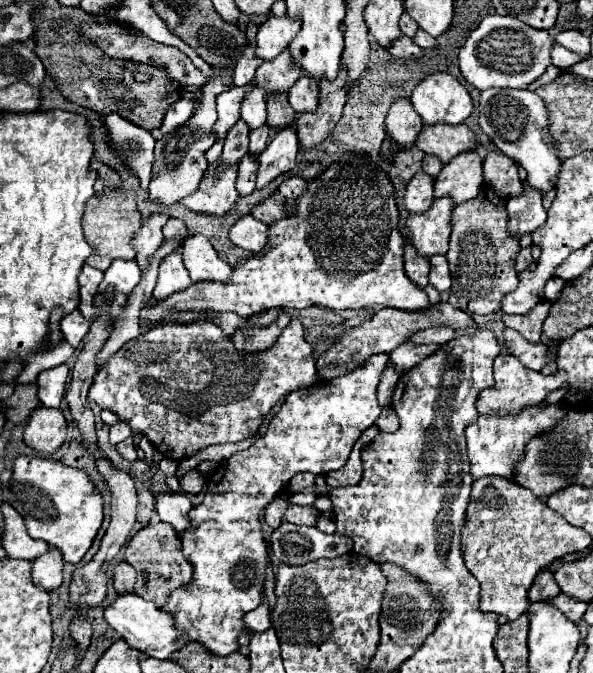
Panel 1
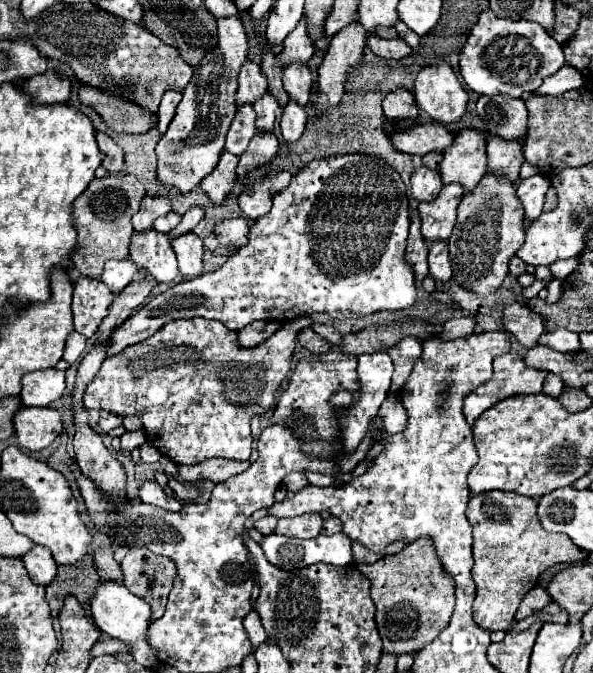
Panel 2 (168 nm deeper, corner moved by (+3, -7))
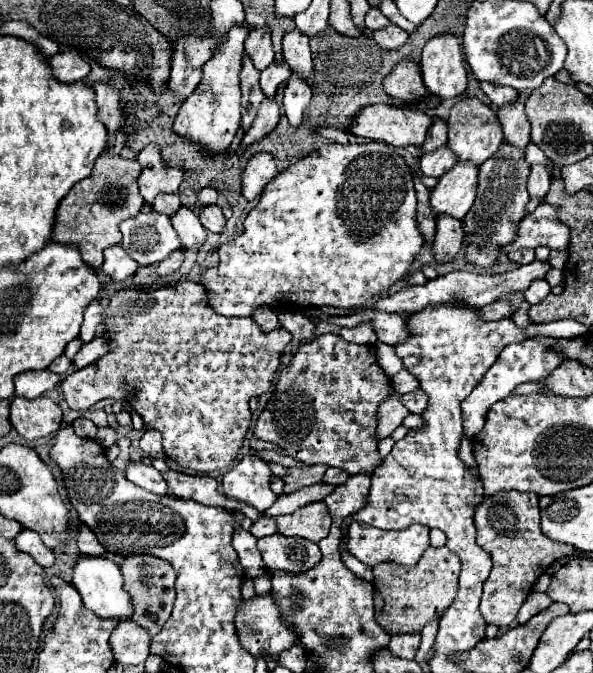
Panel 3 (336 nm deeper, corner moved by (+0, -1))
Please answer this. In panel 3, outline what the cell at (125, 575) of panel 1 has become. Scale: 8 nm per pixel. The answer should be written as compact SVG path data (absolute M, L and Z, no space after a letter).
M82 525L80 533L78 533L78 549L80 549L82 555L88 555L88 557L104 557L104 555L108 555L108 551L96 539L94 531L90 527L86 527L86 525Z

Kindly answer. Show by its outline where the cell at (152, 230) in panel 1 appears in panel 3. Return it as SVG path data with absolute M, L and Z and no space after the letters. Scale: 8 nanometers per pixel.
M148 145L140 151L138 163L142 165L142 175L138 177L140 195L148 205L160 195L160 193L178 193L180 181L182 181L182 169L180 167L168 167L160 159L160 147Z

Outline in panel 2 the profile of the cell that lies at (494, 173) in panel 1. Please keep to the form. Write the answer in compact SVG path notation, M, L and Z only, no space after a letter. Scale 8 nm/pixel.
M495 135L487 137L487 155L489 155L489 171L505 175L509 181L517 181L519 167L525 161L521 143L497 139Z

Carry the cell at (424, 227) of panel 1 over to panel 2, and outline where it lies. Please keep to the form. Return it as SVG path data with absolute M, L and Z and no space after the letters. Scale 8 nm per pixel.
M449 183L449 187L443 187L437 199L429 203L419 203L421 213L421 233L427 241L437 239L449 239L451 229L455 227L457 207L461 203L465 189L457 187L457 183Z

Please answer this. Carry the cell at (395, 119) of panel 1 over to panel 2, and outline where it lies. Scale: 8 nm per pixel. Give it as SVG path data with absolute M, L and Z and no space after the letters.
M395 87L383 99L383 111L387 119L415 119L417 103L413 99L413 93L409 93L405 87Z

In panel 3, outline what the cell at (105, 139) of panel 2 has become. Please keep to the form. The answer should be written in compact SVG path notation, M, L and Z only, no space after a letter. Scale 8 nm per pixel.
M96 83L94 91L98 105L98 119L104 123L108 131L108 147L112 147L116 135L122 129L122 109L118 105L118 93L114 93L106 83Z

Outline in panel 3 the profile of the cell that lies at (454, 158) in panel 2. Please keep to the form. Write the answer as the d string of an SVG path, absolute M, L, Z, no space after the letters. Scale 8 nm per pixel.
M462 99L458 101L448 117L448 147L456 153L458 161L470 161L476 167L482 165L486 159L490 159L498 147L502 145L500 141L500 121L496 117L496 111L484 105L478 99Z

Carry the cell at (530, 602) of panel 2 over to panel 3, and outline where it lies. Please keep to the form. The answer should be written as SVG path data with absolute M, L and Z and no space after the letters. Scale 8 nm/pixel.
M532 591L532 593L526 597L526 601L524 601L524 605L522 605L520 613L518 613L518 623L526 623L530 617L534 617L536 613L544 611L544 609L550 607L550 605L552 605L552 599L550 599L546 593L536 593L536 591Z

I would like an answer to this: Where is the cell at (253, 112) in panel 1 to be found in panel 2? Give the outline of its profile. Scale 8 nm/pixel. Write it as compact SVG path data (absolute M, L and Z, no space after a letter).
M247 59L241 65L239 71L239 89L237 89L237 105L255 103L257 97L261 97L267 91L267 79L261 73L261 67L257 61Z

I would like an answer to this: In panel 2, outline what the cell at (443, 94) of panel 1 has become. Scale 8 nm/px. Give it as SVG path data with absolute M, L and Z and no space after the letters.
M447 61L423 67L415 79L413 93L419 109L437 123L457 121L467 107L467 91Z

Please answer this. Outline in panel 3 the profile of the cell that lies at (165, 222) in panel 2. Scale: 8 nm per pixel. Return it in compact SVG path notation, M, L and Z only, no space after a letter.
M160 195L160 197L156 197L152 209L158 211L158 213L164 213L168 217L172 217L180 209L180 205L182 203L180 203L180 197L178 195Z

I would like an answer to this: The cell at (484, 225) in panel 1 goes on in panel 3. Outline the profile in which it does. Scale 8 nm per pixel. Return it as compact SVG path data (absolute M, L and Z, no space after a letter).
M502 145L492 159L480 165L478 173L478 191L472 209L462 219L462 229L466 235L464 243L464 261L468 265L480 269L492 269L498 261L498 255L504 245L516 241L520 221L526 215L526 203L530 201L526 191L526 181L530 175L530 167L524 161L524 153L520 149L512 149L512 145Z

